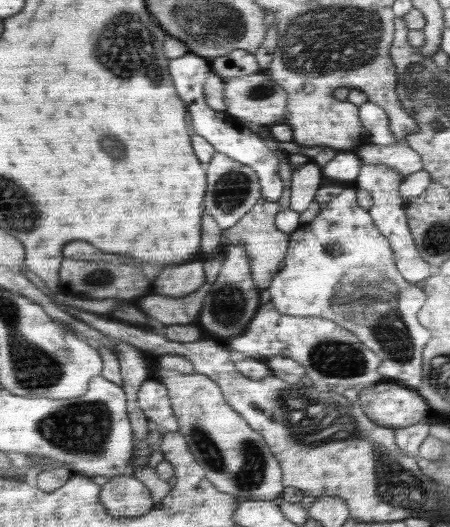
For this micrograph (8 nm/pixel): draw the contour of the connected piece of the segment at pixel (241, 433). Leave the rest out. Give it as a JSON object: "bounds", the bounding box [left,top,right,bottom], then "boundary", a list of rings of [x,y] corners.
{"bounds":[150,359,284,503],"boundary":[[[154,359],[154,365],[150,371],[152,377],[166,386],[171,408],[178,418],[179,432],[184,436],[194,459],[203,466],[204,477],[213,487],[220,492],[234,496],[238,503],[250,500],[270,501],[282,496],[284,490],[283,471],[279,466],[279,461],[270,451],[260,432],[254,431],[240,413],[228,405],[220,386],[215,381],[194,371],[186,374],[176,370],[163,370],[157,359]]]}

